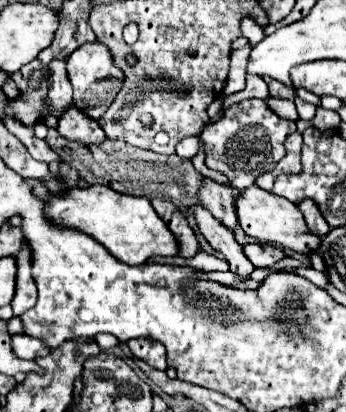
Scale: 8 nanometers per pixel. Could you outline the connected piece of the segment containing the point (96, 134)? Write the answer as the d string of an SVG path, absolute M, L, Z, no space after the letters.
M69 108L59 120L59 134L69 142L79 142L87 148L101 146L105 140L105 132L99 128L97 122L83 116L77 108Z

